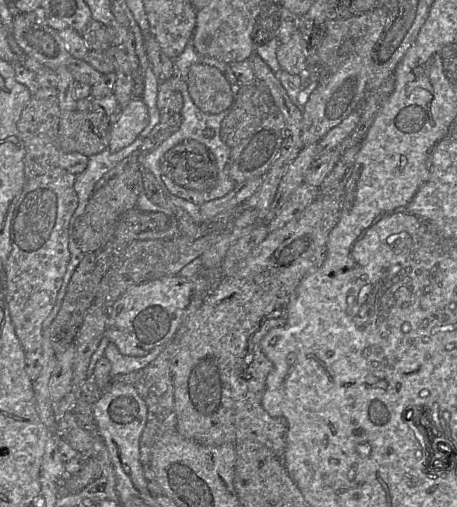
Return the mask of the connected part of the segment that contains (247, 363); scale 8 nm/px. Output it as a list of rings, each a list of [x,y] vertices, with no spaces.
[[[344,193],[319,196],[291,221],[269,232],[240,265],[221,278],[183,324],[180,344],[170,363],[177,431],[180,435],[205,445],[236,445],[245,440],[257,441],[283,461],[288,423],[285,418],[271,416],[262,406],[273,363],[262,352],[260,342],[269,330],[285,322],[286,305],[296,288],[306,275],[324,262],[329,234],[341,215]]]

